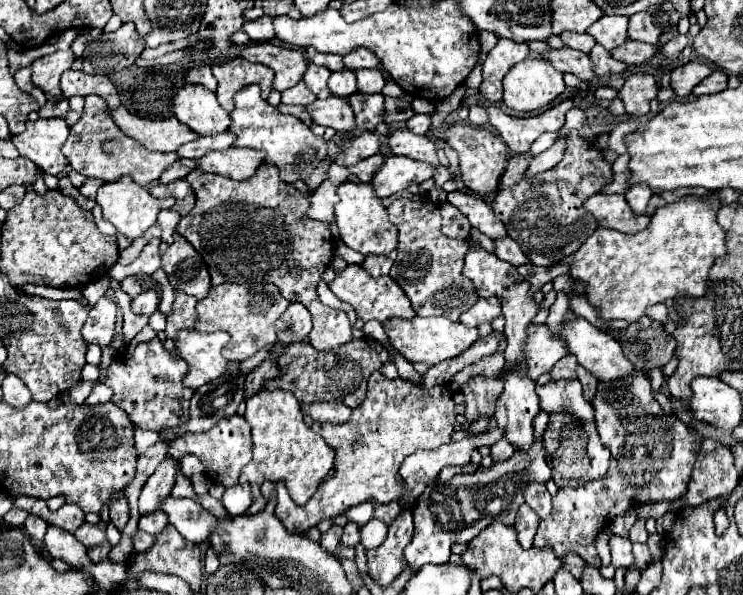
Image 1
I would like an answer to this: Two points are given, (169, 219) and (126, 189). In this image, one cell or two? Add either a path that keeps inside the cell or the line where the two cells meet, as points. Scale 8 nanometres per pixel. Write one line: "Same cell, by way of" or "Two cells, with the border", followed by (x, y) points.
Two cells, with the border (142, 237), (156, 223), (160, 211), (171, 209)

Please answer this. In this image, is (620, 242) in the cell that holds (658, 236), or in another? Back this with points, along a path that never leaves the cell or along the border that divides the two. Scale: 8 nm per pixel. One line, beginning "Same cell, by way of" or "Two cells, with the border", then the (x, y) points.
Same cell, by way of (639, 250)

